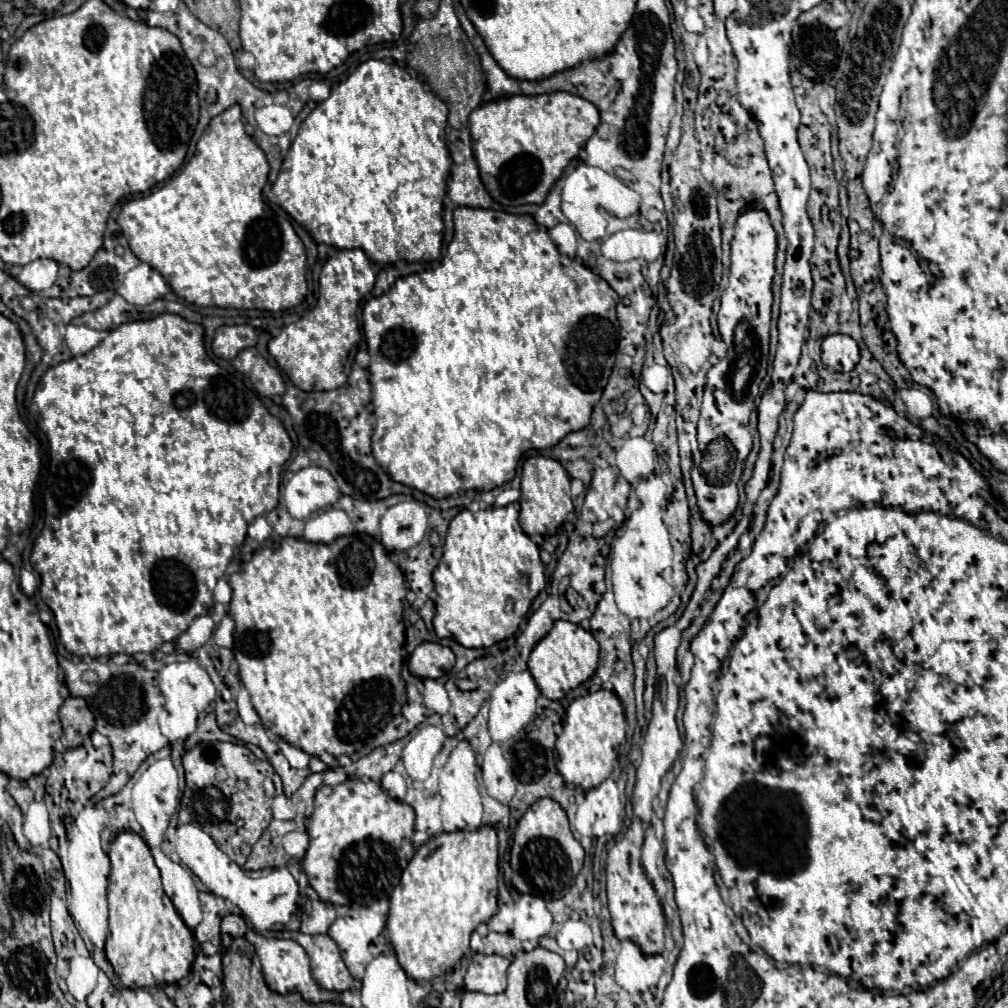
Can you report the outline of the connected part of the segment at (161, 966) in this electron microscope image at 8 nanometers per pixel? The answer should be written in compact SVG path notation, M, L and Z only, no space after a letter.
M124 830L110 842L108 856L112 862L107 890L110 936L105 954L120 984L134 988L134 984L152 986L182 980L194 962L196 940L162 890L160 870L152 860L148 844L144 844L140 834Z

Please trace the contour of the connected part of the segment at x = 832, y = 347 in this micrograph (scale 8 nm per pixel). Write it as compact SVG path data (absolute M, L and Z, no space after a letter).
M830 334L822 342L822 362L838 372L850 372L860 360L858 344L848 334Z

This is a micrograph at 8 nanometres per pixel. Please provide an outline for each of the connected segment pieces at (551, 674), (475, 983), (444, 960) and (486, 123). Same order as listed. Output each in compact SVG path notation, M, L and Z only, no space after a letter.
M558 620L552 630L532 648L528 658L528 670L536 680L540 692L550 700L560 700L564 694L578 684L586 682L598 666L598 644L596 638L582 626L568 620Z
M474 954L472 964L468 966L468 972L464 976L464 988L472 992L484 992L484 994L504 992L508 966L510 960L504 956Z
M492 826L478 830L456 830L432 836L416 848L414 858L402 872L400 883L389 897L386 928L400 966L412 980L432 980L454 966L470 948L470 936L478 924L498 912L498 836Z
M552 92L552 94L538 94L538 96L514 94L510 98L484 102L470 114L468 120L468 128L474 144L472 146L474 158L480 168L480 178L486 190L490 192L490 196L502 206L542 204L552 184L560 178L568 162L578 156L580 148L596 132L598 124L600 124L598 108L592 102L574 96L570 92Z

